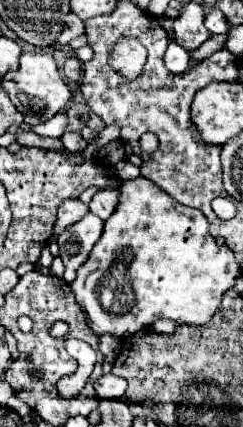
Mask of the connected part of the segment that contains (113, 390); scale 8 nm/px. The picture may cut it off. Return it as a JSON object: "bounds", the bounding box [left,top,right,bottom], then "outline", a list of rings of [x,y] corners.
{"bounds":[94,374,126,398],"outline":[[[102,374],[96,382],[94,382],[94,390],[96,390],[96,396],[98,398],[122,398],[124,392],[126,392],[126,380],[124,378],[118,378],[114,374]]]}

